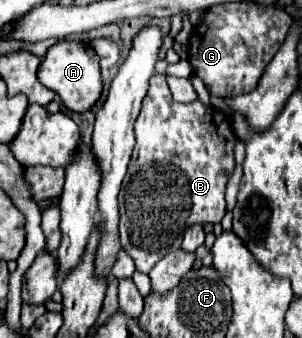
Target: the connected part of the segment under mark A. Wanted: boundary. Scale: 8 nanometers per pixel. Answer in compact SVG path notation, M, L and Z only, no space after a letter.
M57 42L53 44L41 66L39 66L39 82L53 90L61 102L73 110L73 112L85 112L89 110L101 96L101 72L99 72L99 58L95 54L95 50L89 44L81 44L81 42Z

